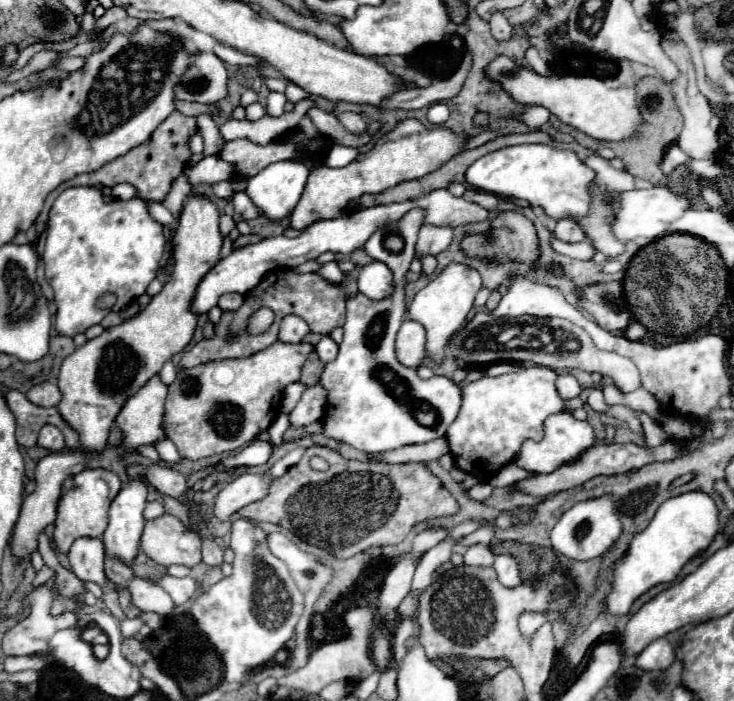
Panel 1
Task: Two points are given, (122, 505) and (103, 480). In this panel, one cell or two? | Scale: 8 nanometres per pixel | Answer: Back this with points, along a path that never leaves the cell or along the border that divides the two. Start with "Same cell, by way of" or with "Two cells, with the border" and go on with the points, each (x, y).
Two cells, with the border (102, 538), (109, 524), (108, 512), (111, 503), (119, 494), (119, 491), (121, 491), (123, 485)

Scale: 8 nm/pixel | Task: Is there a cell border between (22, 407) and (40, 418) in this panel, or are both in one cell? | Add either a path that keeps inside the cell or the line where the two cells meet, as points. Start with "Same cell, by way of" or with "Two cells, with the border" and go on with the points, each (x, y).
Same cell, by way of (34, 410)

